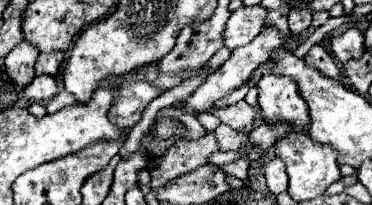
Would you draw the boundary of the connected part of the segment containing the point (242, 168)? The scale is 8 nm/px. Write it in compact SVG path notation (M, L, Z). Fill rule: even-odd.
M240 157L240 159L236 159L236 161L228 163L228 165L222 165L220 169L222 169L226 175L234 175L234 177L238 177L238 179L244 179L244 177L248 175L248 167L250 167L250 163L248 163L244 157Z

